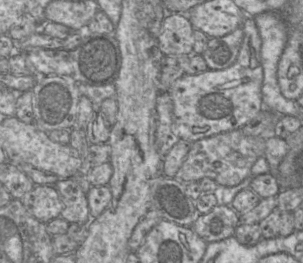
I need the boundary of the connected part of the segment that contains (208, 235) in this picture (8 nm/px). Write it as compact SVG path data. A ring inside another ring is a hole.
M216 205L208 213L199 215L191 228L207 244L217 242L234 236L239 216L230 205Z

